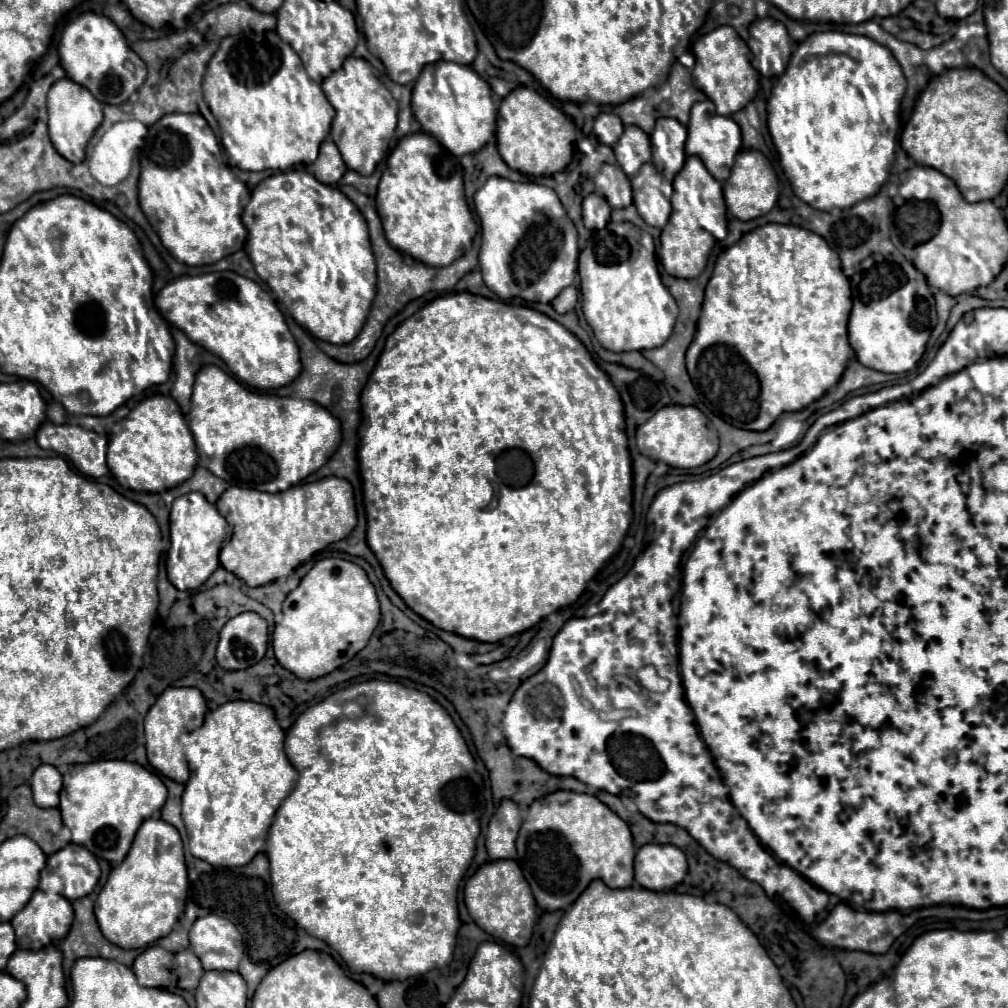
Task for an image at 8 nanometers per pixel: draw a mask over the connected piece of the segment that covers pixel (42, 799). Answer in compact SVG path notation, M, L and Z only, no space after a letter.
M39 765L31 777L31 791L39 807L57 807L61 793L61 773L53 765Z

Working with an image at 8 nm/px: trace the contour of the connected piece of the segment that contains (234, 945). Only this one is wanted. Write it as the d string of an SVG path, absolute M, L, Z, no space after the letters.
M219 915L199 917L189 931L189 941L205 971L237 971L243 957L243 939L229 919Z

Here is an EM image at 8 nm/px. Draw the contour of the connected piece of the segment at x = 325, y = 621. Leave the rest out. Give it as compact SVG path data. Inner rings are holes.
M321 559L283 601L283 619L273 631L277 661L299 679L323 677L353 659L379 623L379 601L367 573L347 559Z

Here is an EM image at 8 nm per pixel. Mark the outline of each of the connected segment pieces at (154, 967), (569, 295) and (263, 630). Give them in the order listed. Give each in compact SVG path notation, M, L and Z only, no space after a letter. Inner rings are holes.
M159 945L147 947L133 963L133 971L137 975L139 985L145 987L167 987L171 979L171 967L173 967L173 953L165 951Z
M567 287L563 289L563 293L559 297L555 297L555 301L551 301L551 305L555 307L557 313L567 313L573 311L577 305L577 289L575 287Z
M241 613L225 623L217 643L217 663L227 671L259 663L267 651L267 621L257 613Z

